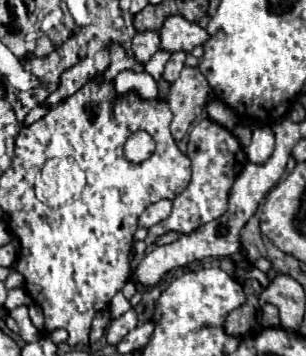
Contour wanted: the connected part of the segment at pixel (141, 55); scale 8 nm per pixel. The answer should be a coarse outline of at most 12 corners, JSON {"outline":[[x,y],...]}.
{"outline":[[138,32],[130,50],[148,62],[160,48],[158,32]]}

